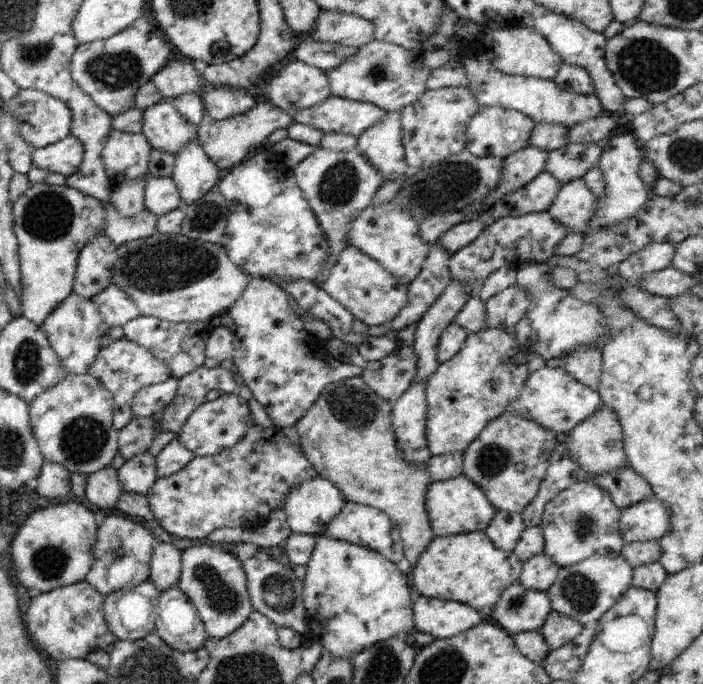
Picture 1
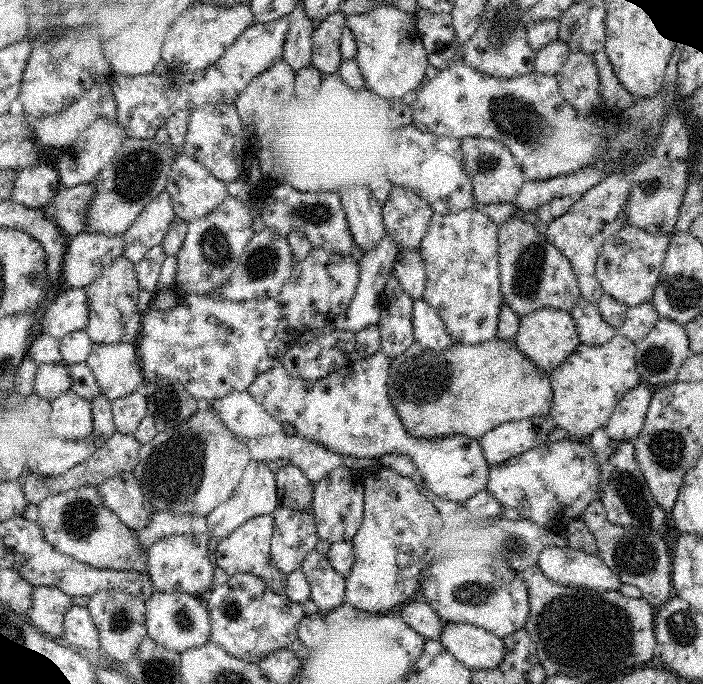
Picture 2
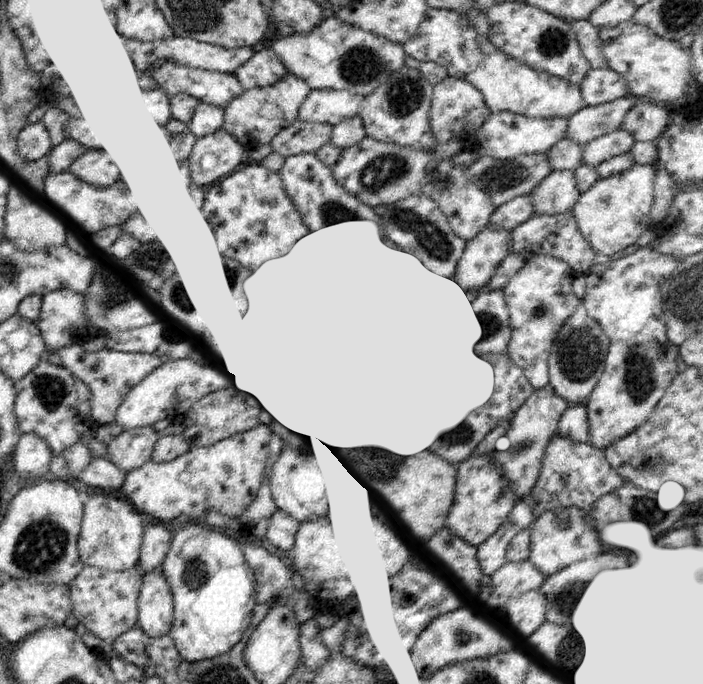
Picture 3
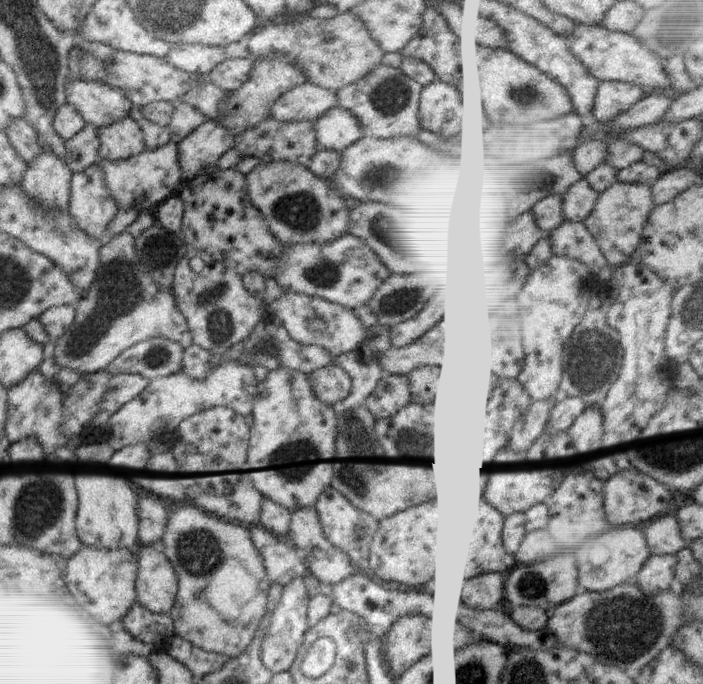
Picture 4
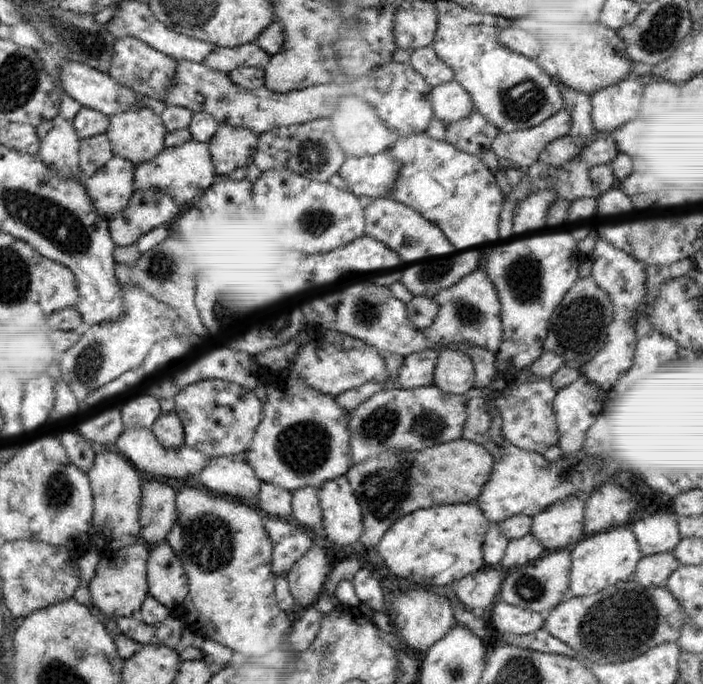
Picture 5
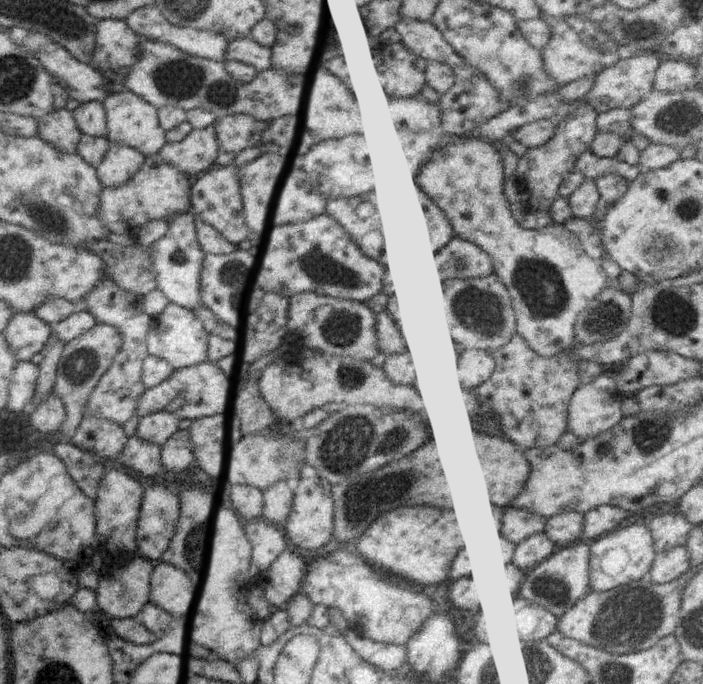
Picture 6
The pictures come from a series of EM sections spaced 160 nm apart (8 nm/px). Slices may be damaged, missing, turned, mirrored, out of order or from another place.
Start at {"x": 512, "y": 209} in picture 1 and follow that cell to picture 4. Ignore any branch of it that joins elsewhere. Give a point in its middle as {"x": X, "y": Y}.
{"x": 578, "y": 201}

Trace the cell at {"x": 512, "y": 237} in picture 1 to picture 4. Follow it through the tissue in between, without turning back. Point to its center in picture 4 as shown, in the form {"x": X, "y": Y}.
{"x": 573, "y": 239}

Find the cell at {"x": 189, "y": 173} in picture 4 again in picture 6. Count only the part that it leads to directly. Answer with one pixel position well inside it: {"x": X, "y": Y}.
{"x": 235, "y": 133}

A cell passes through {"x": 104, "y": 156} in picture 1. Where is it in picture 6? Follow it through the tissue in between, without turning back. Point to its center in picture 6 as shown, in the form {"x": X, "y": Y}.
{"x": 130, "y": 120}

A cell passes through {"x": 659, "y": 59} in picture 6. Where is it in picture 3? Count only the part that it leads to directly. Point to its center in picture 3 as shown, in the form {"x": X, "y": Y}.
{"x": 600, "y": 86}

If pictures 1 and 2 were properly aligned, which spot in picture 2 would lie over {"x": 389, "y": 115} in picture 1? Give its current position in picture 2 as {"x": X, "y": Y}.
{"x": 186, "y": 182}

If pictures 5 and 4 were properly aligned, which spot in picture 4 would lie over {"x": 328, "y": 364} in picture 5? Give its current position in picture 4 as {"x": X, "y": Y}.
{"x": 317, "y": 386}

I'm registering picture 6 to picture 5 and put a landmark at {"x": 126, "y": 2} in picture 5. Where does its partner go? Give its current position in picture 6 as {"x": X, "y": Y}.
{"x": 121, "y": 2}

